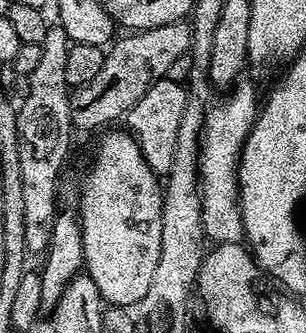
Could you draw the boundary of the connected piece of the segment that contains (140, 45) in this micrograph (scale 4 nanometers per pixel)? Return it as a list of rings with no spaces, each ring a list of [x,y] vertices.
[[[187,20],[166,23],[162,27],[129,32],[111,42],[104,54],[104,66],[90,83],[75,86],[70,93],[72,123],[77,130],[100,129],[127,118],[130,107],[146,95],[155,81],[168,75],[170,63],[185,56],[192,48],[192,27]]]

